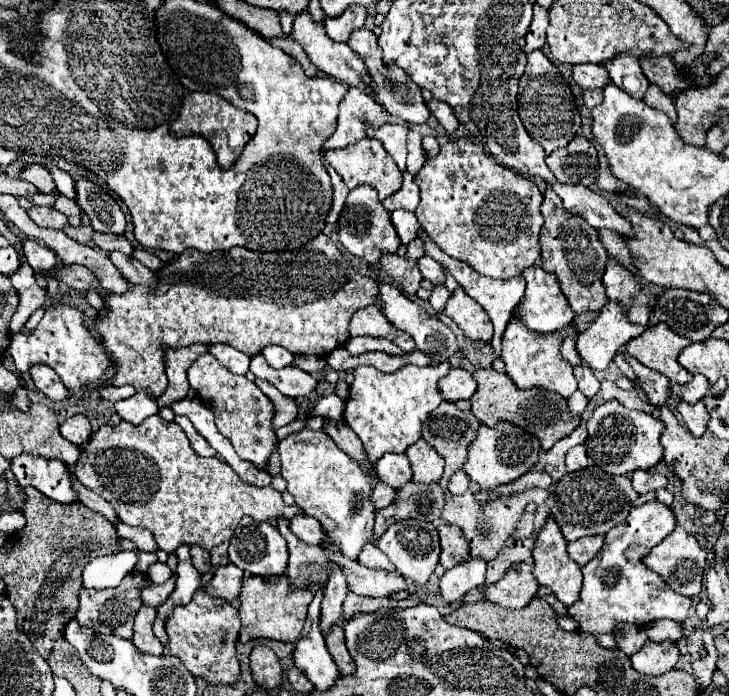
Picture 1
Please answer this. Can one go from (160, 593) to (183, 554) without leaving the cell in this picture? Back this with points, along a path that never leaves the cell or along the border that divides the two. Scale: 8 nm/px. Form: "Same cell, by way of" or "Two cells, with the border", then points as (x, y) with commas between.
Two cells, with the border (158, 610), (161, 606), (164, 606), (166, 604), (168, 597), (171, 597), (171, 594), (174, 592), (174, 589), (176, 588), (177, 575), (174, 573)

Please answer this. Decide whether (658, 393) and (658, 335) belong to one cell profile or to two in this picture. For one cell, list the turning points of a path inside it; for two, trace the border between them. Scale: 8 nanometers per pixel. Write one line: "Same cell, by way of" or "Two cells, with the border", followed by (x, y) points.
Two cells, with the border (624, 351), (630, 357), (636, 359), (636, 361), (648, 367), (648, 369), (665, 375), (671, 384)

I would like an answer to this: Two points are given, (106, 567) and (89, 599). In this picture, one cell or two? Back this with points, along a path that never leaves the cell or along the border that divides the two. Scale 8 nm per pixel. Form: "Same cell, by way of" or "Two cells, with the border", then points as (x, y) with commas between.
Two cells, with the border (83, 588), (95, 590), (116, 588), (124, 580), (124, 577), (127, 577), (130, 573), (135, 572)

